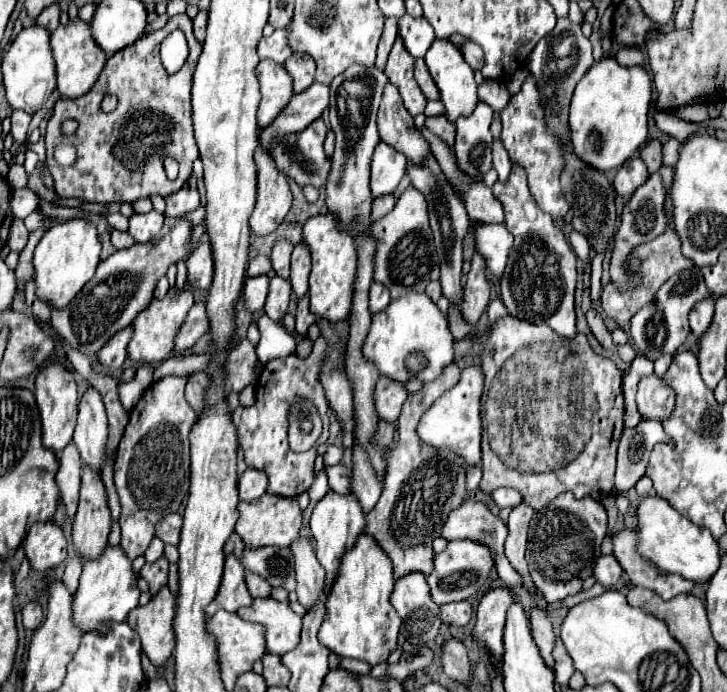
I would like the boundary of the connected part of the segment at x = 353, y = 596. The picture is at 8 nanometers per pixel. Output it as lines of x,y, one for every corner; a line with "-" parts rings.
360,535
356,547
342,557
338,579
326,603
326,617
320,627
318,639
332,653
340,657
352,657
366,661
368,665
386,663
388,655
398,645
400,617
390,605
390,593
394,589
392,563
388,555
368,535

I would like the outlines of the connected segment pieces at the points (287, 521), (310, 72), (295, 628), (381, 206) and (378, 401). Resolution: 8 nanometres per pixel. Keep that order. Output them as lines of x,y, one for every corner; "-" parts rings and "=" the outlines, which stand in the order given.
262,495
262,499
256,499
254,503
240,501
238,505
238,521
234,525
234,531
242,537
246,547
290,547
294,539
300,537
302,527
302,511
298,507
296,499
286,499
282,495
=
294,53
286,63
284,63
286,71
290,73
292,81
294,81
294,93
300,93
304,89
308,89
314,83
314,59
310,59
310,55
302,55
302,53
=
254,599
250,607
240,607
238,615
266,629
266,653
284,655
300,641
302,617
290,609
288,601
=
382,195
382,197
376,197
374,203
372,203
372,219
378,221
378,219
384,217
386,213
390,213
392,207
394,207
394,203
396,203
394,195
=
380,377
376,387
374,387
374,407
376,413
380,415
380,419
388,421
388,423
396,423
402,405
406,401
408,391
402,387
402,383

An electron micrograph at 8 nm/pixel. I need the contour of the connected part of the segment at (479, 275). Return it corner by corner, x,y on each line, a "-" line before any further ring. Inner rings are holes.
474,253
472,259
472,269
466,275
466,285
464,285
464,295
462,295
462,315
470,325
476,325
482,313
486,311
490,301
490,285
484,277
484,259

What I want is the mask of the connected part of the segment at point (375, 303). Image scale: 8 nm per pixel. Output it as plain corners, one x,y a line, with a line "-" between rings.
372,283
370,287
370,313
378,313
386,309
390,303
390,293
380,283

